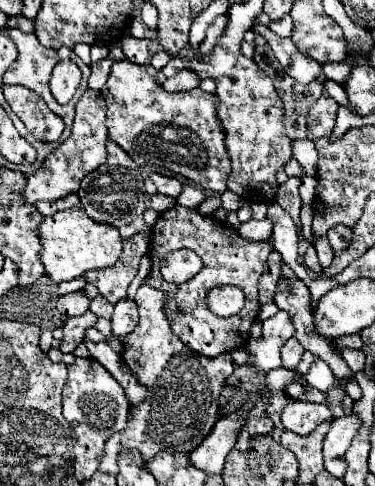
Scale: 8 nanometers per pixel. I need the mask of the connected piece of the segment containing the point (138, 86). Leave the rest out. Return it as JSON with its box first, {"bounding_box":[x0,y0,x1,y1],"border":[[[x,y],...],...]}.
{"bounding_box":[101,60,231,194],"border":[[[115,60],[107,84],[101,88],[107,102],[107,128],[113,142],[117,142],[137,166],[157,164],[171,172],[185,176],[205,190],[223,194],[231,174],[231,160],[225,148],[225,132],[217,116],[215,94],[201,88],[167,92],[145,70],[127,60]]]}

